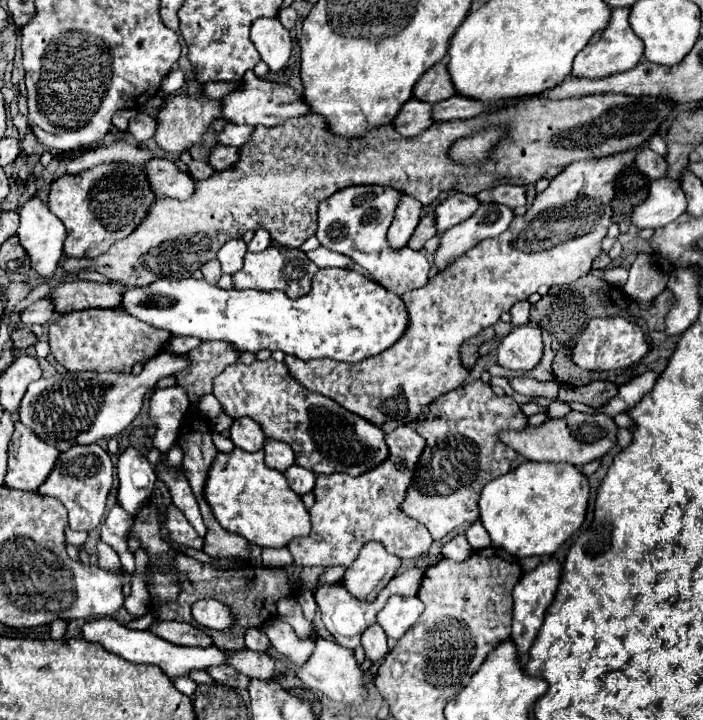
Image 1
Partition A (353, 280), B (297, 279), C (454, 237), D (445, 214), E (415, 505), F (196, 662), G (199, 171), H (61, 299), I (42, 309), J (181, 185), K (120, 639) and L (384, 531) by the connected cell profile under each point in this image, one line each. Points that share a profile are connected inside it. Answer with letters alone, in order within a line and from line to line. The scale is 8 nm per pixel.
A
B
C
D
E
F K
G
H
I
J
L

